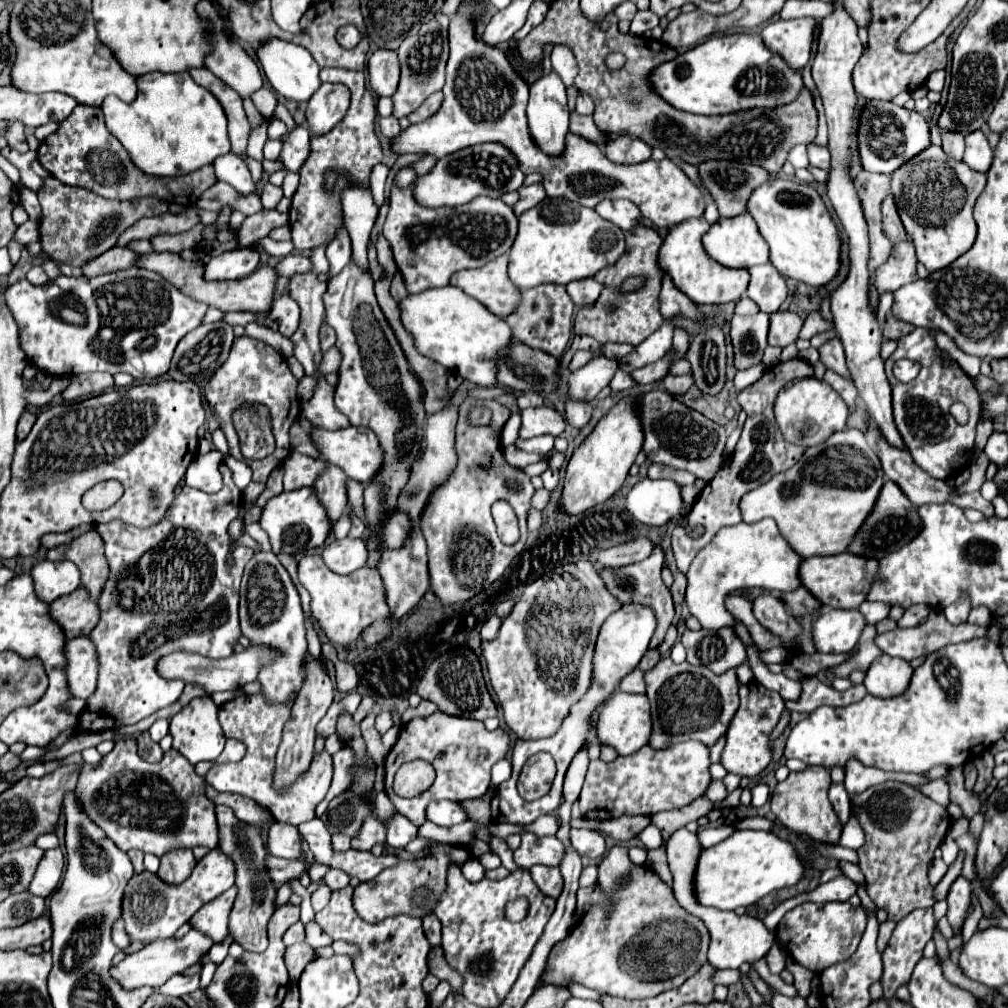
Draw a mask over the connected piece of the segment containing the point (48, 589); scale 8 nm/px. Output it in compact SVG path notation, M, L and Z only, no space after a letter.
M41 561L31 569L35 593L41 601L51 603L81 585L79 567L71 561Z

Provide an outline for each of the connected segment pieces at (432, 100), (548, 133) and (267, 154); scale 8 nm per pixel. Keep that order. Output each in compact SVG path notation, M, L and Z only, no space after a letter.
M439 91L439 93L435 93L435 95L431 95L417 111L413 111L413 113L409 115L409 121L411 121L411 123L423 123L423 121L427 121L431 115L435 115L435 113L439 111L441 103L443 103L443 93Z
M551 73L547 77L541 77L539 81L533 83L531 87L531 97L527 105L527 123L531 131L533 143L549 157L561 157L565 151L567 143L567 133L569 133L569 109L567 109L567 97L565 97L565 87L557 73Z
M268 139L263 148L264 158L267 160L277 160L282 150L282 145L280 140Z

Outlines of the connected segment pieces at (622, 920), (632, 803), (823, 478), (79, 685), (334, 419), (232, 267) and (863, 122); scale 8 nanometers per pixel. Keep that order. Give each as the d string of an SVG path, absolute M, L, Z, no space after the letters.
M615 845L605 853L599 863L597 881L603 895L609 899L609 905L589 907L589 911L573 925L567 939L553 947L549 955L549 967L543 975L545 983L567 985L569 981L577 981L599 993L609 993L623 999L647 999L681 987L685 979L695 975L695 971L707 961L707 947L711 941L707 927L699 917L689 915L683 911L683 907L679 907L671 887L651 867L633 865L627 857L627 847Z
M699 741L675 743L667 749L647 745L611 763L601 759L591 761L579 795L581 815L591 821L609 821L623 815L655 815L659 811L681 809L705 793L711 781L709 765L709 747L703 747Z
M845 429L835 435L831 435L825 443L807 447L803 453L803 459L795 463L791 469L775 475L771 481L767 481L763 487L757 487L755 491L743 495L741 499L741 515L743 521L761 521L763 517L773 517L777 521L779 531L785 539L791 541L791 547L803 557L815 557L815 555L837 555L847 551L847 547L853 543L855 535L863 527L865 519L871 515L879 493L883 487L883 469L879 463L877 453L867 443L865 435L857 429Z
M89 635L67 641L67 677L73 697L89 699L97 687L97 649Z
M325 375L317 377L315 393L309 401L301 403L301 413L317 427L337 431L349 427L349 419L335 407L335 387L331 387Z
M239 247L213 257L205 265L205 279L241 279L251 275L259 265L259 251Z
M867 99L863 105L859 127L857 127L857 151L859 161L865 171L875 173L891 173L895 167L901 167L911 155L929 147L929 123L917 111L909 111L905 107L895 105L893 101L885 99Z

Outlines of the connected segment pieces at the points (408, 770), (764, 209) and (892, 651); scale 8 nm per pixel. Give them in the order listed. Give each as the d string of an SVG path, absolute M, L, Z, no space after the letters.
M421 759L405 763L395 775L395 793L401 797L415 797L427 791L435 779L435 771L431 765L423 763Z
M777 177L751 195L747 211L755 217L757 227L769 245L769 261L783 277L791 277L811 287L823 287L837 277L841 267L841 235L813 187Z
M933 609L927 617L927 621L919 623L917 627L911 627L911 629L903 629L903 627L897 627L893 631L887 631L883 635L877 635L875 637L875 645L891 655L891 657L901 657L905 661L911 661L915 657L921 657L921 655L929 655L931 651L937 651L945 645L951 645L951 643L961 643L961 641L969 641L973 637L983 637L985 635L985 627L979 627L979 625L969 625L969 623L961 623L961 625L951 625L947 623L945 615L941 609Z

